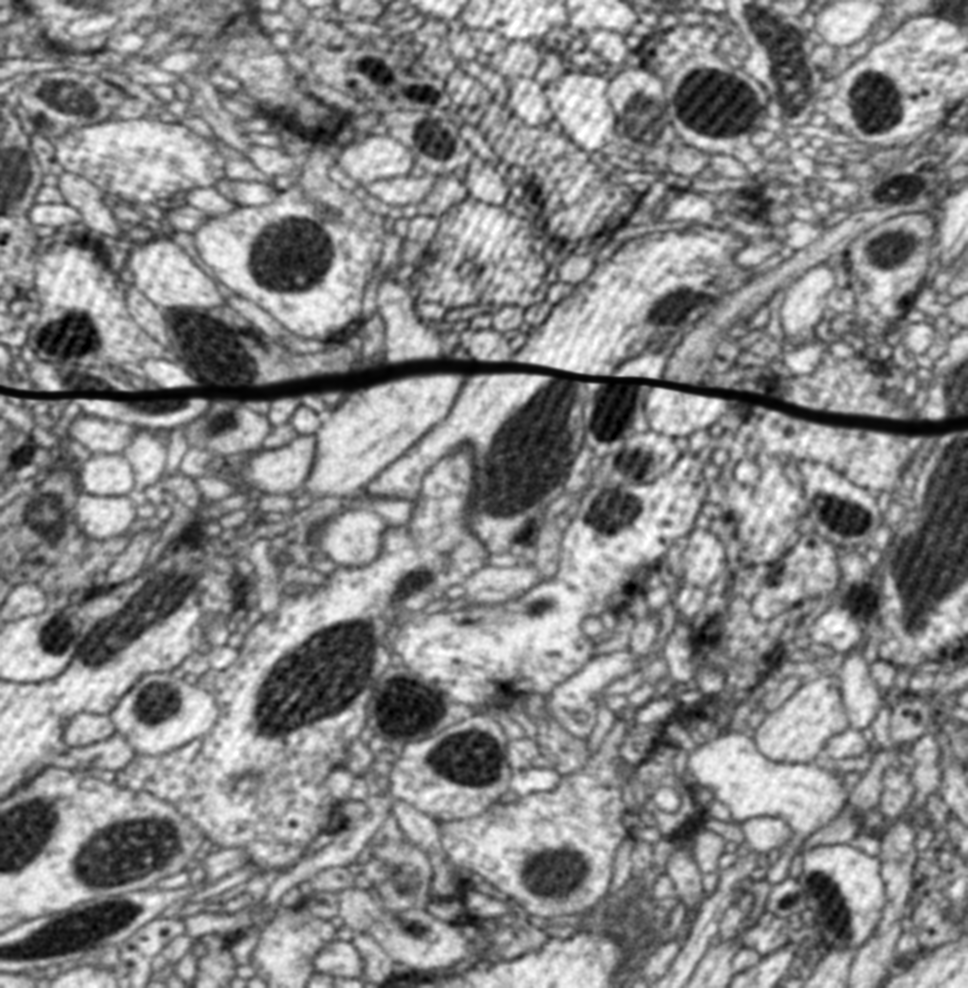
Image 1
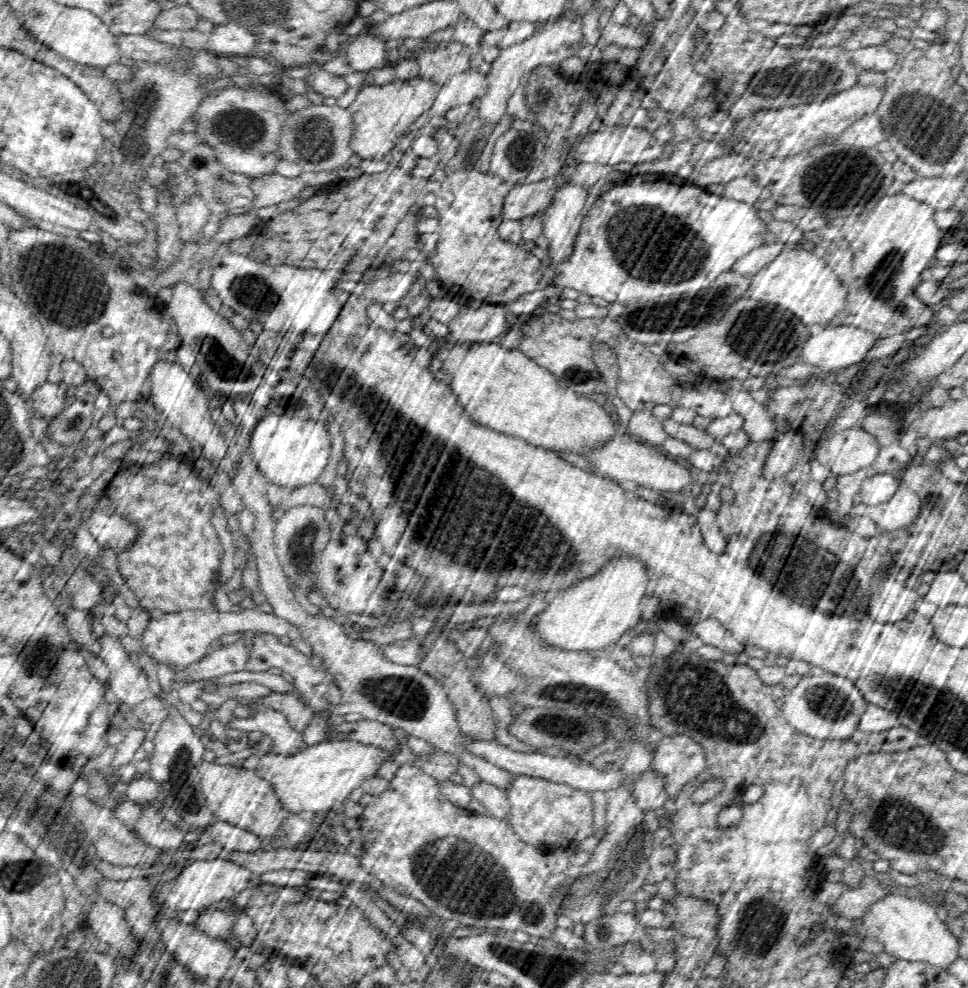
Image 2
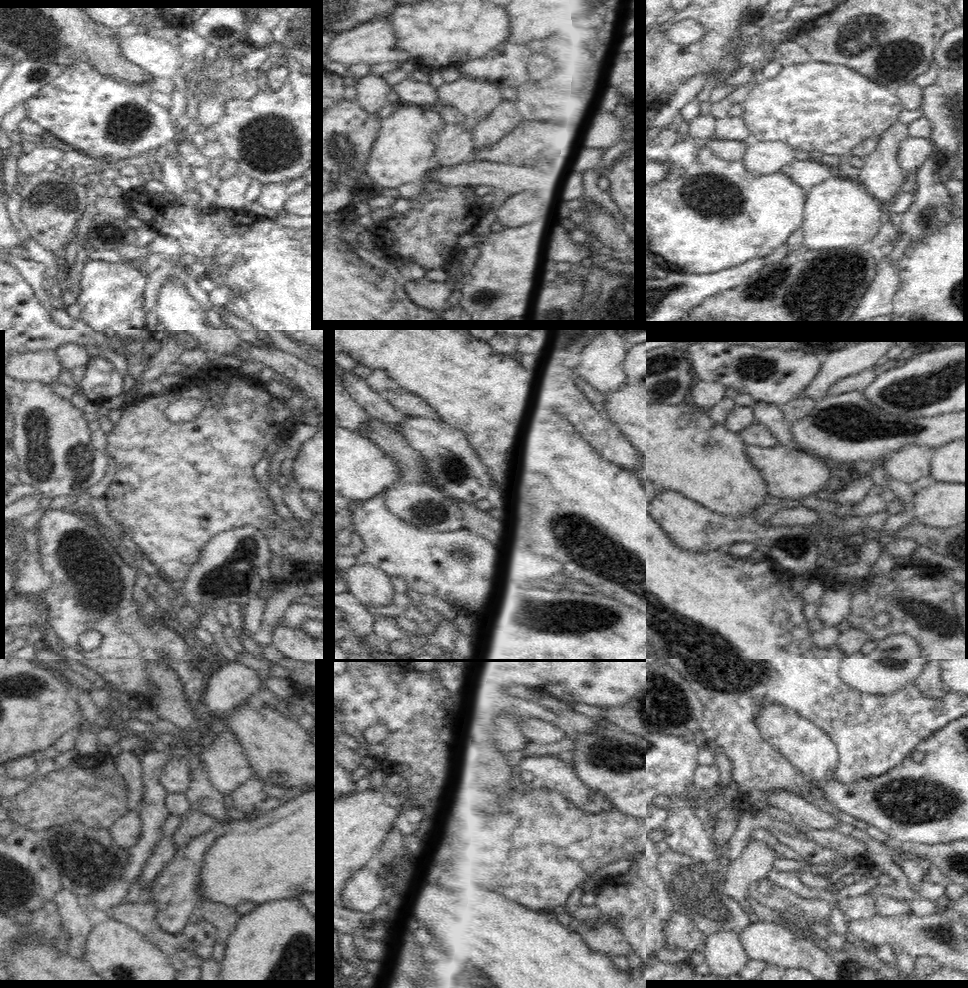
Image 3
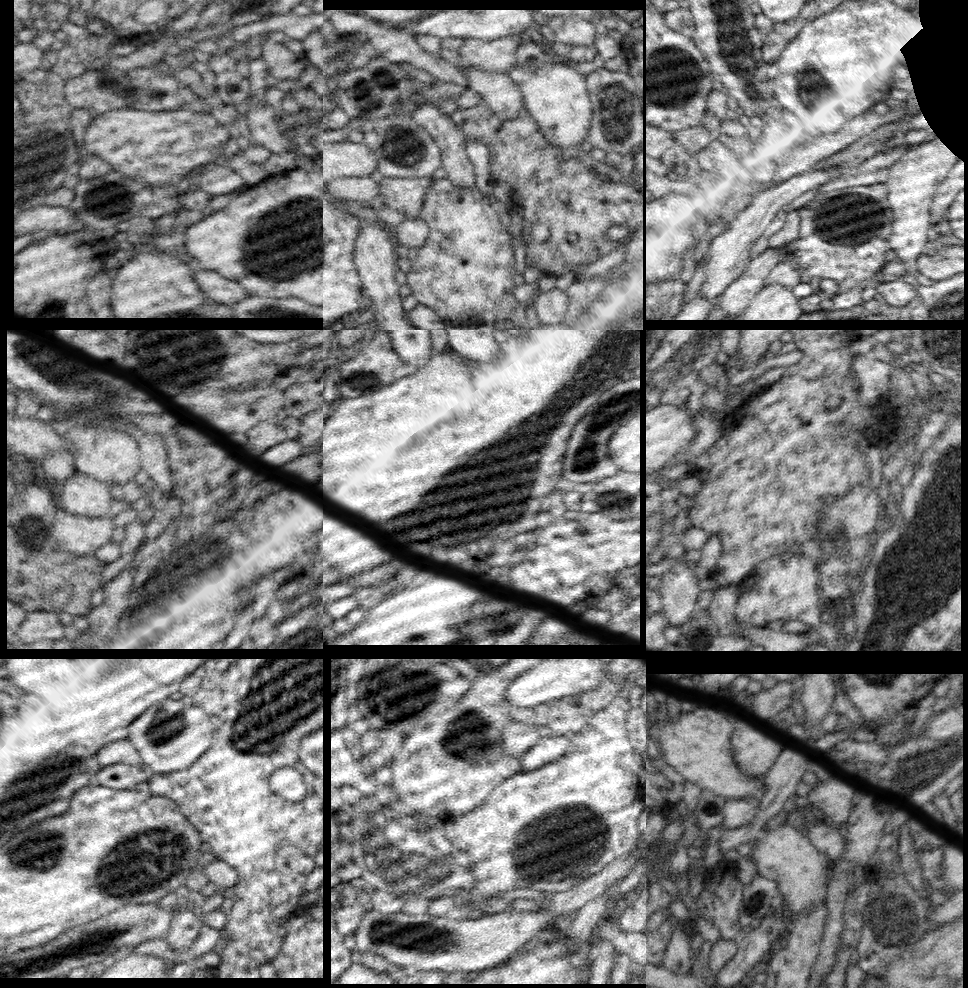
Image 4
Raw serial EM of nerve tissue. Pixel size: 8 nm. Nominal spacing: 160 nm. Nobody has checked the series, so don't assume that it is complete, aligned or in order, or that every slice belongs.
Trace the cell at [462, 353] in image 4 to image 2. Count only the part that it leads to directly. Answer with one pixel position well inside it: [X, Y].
[489, 324]

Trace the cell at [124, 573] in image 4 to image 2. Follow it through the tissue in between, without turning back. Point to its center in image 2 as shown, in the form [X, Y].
[892, 599]

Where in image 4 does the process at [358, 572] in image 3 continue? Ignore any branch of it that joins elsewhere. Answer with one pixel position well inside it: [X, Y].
[678, 587]

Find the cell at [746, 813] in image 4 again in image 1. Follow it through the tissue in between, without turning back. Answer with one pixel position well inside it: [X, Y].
[766, 835]

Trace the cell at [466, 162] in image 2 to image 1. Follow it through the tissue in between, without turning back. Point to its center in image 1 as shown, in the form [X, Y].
[483, 184]

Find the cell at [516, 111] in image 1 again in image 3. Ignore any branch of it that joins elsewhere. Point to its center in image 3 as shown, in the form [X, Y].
[455, 146]

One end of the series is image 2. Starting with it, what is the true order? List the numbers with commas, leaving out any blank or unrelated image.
2, 4, 1, 3

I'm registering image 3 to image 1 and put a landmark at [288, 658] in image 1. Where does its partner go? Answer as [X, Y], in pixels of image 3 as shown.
[750, 655]

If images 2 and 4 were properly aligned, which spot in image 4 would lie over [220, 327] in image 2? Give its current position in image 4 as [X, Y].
[705, 290]

